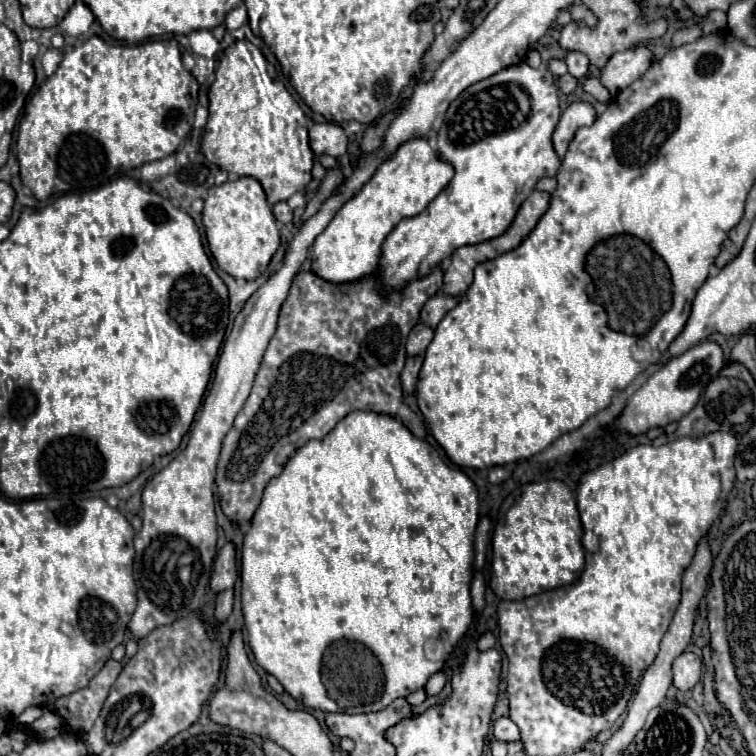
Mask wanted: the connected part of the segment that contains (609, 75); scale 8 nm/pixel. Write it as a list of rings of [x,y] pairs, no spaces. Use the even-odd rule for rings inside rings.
[[[645,45],[627,49],[623,53],[615,53],[601,71],[601,83],[615,97],[635,79],[639,79],[651,67],[651,61],[653,61],[653,53]]]

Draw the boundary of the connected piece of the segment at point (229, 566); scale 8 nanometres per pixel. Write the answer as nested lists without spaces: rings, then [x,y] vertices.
[[[225,543],[221,551],[215,557],[213,565],[213,577],[211,577],[211,589],[215,593],[223,589],[231,589],[237,579],[237,561],[235,561],[235,545]]]

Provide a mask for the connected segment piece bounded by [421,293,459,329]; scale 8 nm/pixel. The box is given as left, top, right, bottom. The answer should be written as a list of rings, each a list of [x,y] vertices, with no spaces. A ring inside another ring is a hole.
[[[439,293],[439,295],[431,297],[431,299],[425,303],[425,309],[421,311],[421,321],[423,321],[425,325],[429,325],[431,329],[435,329],[437,323],[445,317],[445,313],[451,311],[457,303],[459,303],[457,297]]]

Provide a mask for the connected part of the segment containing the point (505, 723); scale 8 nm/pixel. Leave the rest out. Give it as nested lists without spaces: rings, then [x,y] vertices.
[[[501,717],[493,723],[493,735],[495,735],[495,739],[505,741],[505,743],[509,743],[509,741],[517,743],[521,739],[519,727],[509,717]]]

